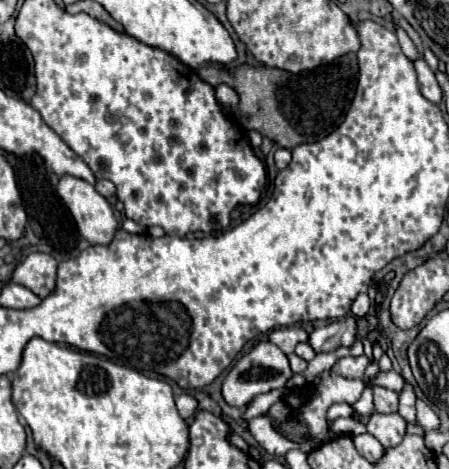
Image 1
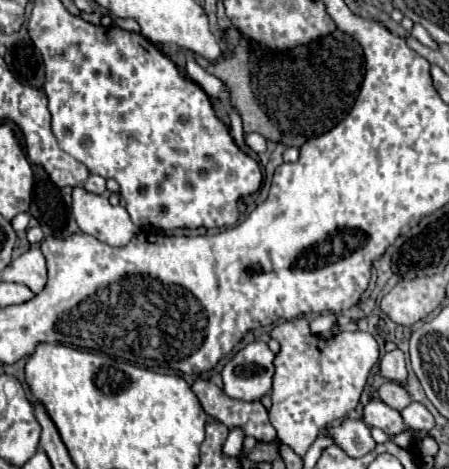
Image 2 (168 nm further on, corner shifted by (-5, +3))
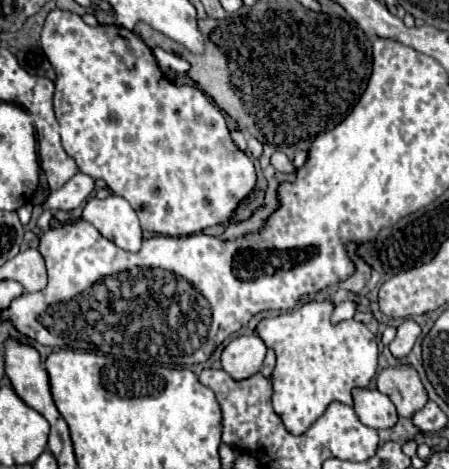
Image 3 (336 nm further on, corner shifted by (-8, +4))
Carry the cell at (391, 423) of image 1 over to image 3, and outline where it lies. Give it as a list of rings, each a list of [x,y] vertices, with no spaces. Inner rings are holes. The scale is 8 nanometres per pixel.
[[[368,388],[368,390],[356,390],[352,392],[352,396],[354,396],[354,412],[358,414],[362,424],[376,430],[384,430],[392,428],[398,422],[396,406],[386,394]]]

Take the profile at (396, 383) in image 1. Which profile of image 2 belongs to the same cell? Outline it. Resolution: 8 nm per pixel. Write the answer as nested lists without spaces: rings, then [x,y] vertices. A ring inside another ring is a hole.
[[[395,349],[385,353],[385,357],[381,359],[381,375],[389,381],[403,381],[407,377],[405,371],[405,359],[403,359],[403,351]]]

